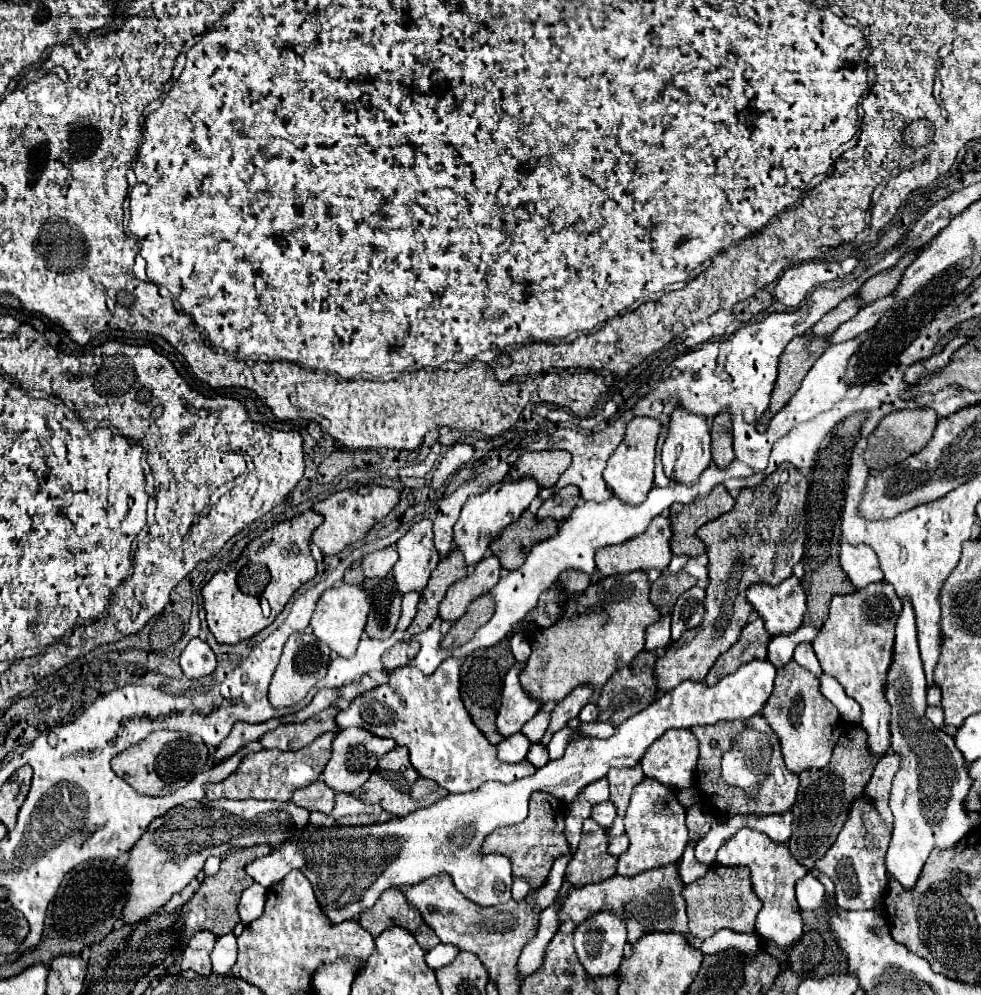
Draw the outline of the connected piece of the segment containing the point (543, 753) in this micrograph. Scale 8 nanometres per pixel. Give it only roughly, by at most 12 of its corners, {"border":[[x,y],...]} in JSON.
{"border":[[533,744],[525,758],[541,768],[549,762],[549,752]]}

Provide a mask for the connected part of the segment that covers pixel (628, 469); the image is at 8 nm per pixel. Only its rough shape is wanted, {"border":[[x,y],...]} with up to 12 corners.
{"border":[[633,418],[603,480],[627,504],[653,488],[661,424]]}

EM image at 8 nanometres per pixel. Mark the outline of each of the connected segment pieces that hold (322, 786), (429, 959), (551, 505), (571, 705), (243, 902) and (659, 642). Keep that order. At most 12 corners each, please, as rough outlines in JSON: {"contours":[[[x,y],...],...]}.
{"contours":[[[321,780],[299,788],[291,802],[329,814],[335,792]],[[437,944],[425,954],[429,968],[447,966],[459,948]],[[565,486],[547,498],[537,518],[565,520],[579,504],[579,488]],[[579,686],[555,706],[541,744],[577,718],[593,688]],[[253,884],[237,904],[245,926],[263,914],[267,888]],[[661,616],[645,630],[645,650],[671,642],[671,616]]]}

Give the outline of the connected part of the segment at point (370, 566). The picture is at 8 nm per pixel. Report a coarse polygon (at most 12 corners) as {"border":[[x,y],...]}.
{"border":[[383,548],[363,558],[367,578],[383,578],[397,562],[395,548]]}

